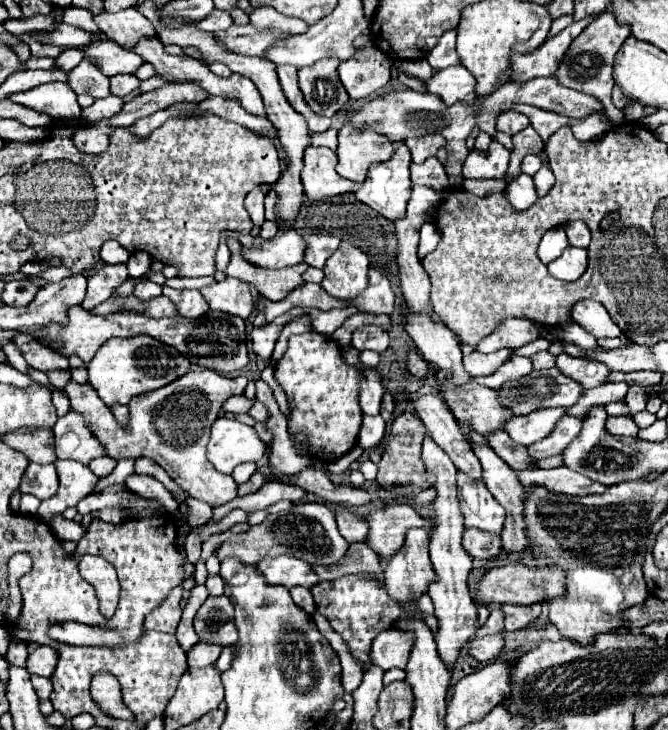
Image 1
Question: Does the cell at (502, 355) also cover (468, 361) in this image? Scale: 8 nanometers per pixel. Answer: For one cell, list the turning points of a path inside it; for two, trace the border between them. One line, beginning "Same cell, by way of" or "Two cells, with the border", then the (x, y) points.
Same cell, by way of (485, 364)

